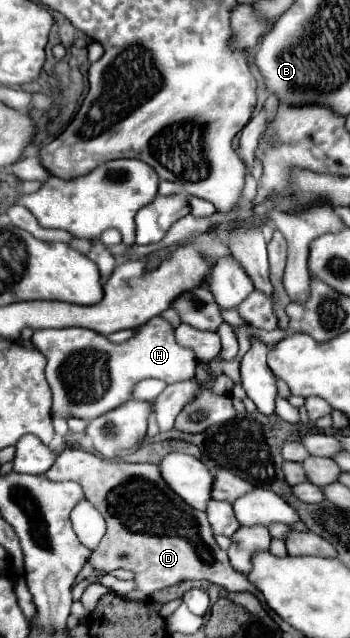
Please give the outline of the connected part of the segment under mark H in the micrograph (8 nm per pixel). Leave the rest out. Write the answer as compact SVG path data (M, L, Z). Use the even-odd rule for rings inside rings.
M156 316L148 320L144 326L136 328L134 336L126 342L110 342L106 336L88 330L88 328L62 328L62 330L36 330L32 336L32 344L36 346L38 352L46 356L46 380L52 388L52 412L68 418L84 418L84 420L94 420L100 414L106 414L124 402L132 398L132 390L140 380L146 378L160 378L166 384L176 384L184 382L188 378L194 378L196 372L196 356L190 348L180 346L174 336L174 326L164 320L162 316Z

